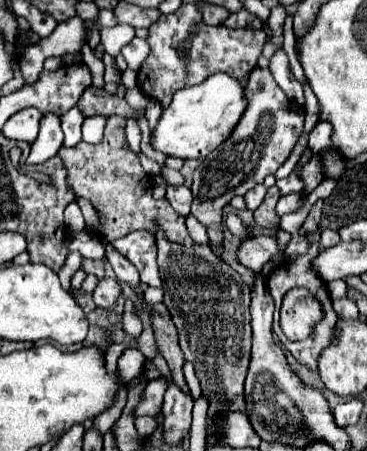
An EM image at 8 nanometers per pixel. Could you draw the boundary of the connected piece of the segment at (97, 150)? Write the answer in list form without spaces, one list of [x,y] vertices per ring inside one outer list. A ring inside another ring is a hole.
[[[111,116],[105,124],[105,134],[99,144],[79,142],[73,148],[61,148],[59,156],[69,172],[69,186],[77,196],[83,196],[93,204],[103,222],[101,234],[109,242],[133,230],[149,230],[153,236],[157,236],[157,230],[163,230],[169,242],[191,246],[193,240],[187,234],[183,216],[179,216],[165,198],[155,200],[151,196],[151,178],[141,168],[137,154],[125,146],[125,142],[125,118]]]

